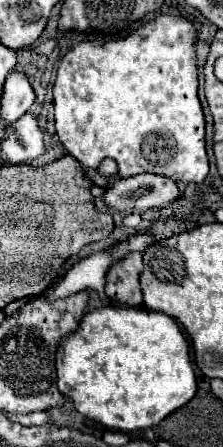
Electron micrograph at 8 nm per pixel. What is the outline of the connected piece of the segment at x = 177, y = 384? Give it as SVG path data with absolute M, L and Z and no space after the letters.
M100 307L86 313L78 329L66 335L56 353L58 389L70 395L76 411L92 421L102 423L116 431L136 431L158 425L166 415L186 405L196 393L196 375L190 363L188 341L184 339L178 323L166 313L134 307Z

